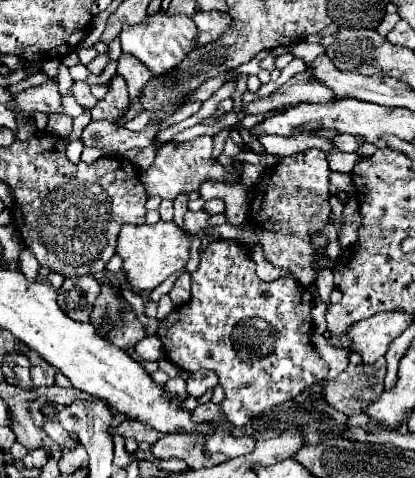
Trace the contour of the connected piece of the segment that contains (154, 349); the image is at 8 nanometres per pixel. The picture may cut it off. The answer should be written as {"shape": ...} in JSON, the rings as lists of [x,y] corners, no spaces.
{"shape":[[[157,336],[145,337],[134,347],[136,354],[144,361],[158,361],[164,355],[163,345]]]}

